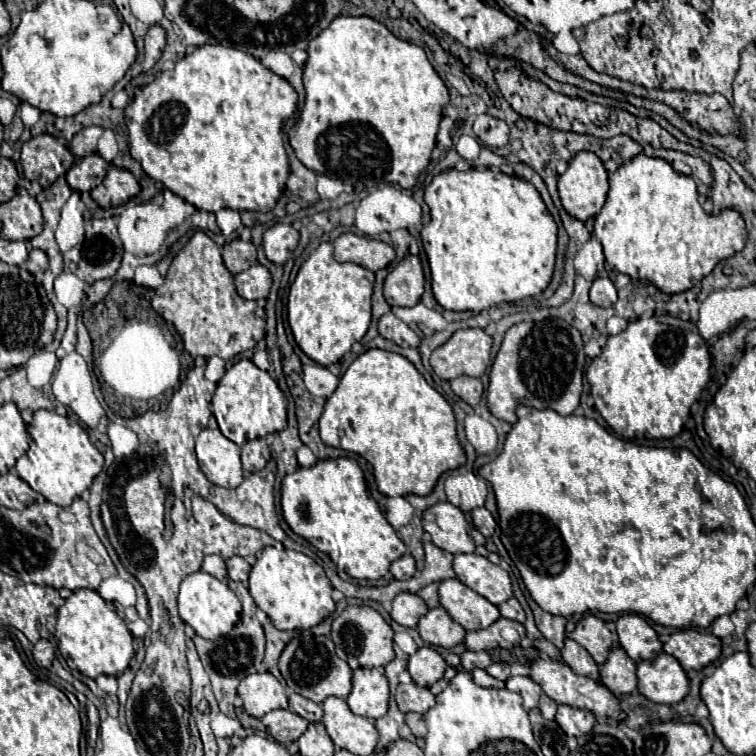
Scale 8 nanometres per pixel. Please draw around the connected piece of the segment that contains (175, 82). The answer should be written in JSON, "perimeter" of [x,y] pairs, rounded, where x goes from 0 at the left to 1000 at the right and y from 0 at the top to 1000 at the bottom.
{"perimeter":[[[267,60],[238,78],[230,91],[212,97],[198,112],[188,115],[167,142],[172,205],[188,218],[196,234],[212,239],[222,253],[265,279],[286,282],[296,274],[312,279],[357,279],[384,231],[373,189],[373,163],[392,147],[392,136],[394,126],[386,112],[333,73],[307,62]]]}

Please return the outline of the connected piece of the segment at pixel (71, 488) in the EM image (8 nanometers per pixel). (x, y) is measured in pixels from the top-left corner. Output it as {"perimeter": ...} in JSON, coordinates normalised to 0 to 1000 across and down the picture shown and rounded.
{"perimeter":[[[48,544],[45,557],[37,562],[37,570],[38,595],[20,614],[24,628],[71,668],[95,668],[95,663],[106,657],[106,652],[114,649],[122,642],[124,631],[135,623],[135,599],[124,591],[116,573],[101,557],[82,552],[74,544]]]}

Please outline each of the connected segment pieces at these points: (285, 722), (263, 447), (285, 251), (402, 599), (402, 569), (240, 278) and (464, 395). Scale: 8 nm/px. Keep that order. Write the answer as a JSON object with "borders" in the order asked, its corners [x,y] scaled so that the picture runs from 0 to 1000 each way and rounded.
{"borders":[[[[381,938],[357,940],[344,954],[352,959],[354,970],[373,985],[381,985],[381,983],[392,980],[407,962],[405,951],[399,951],[397,946],[392,946]]],[[[336,581],[328,583],[320,591],[320,618],[323,623],[344,623],[349,620],[349,615],[358,607],[356,590],[347,581]]],[[[365,295],[357,303],[352,303],[352,308],[349,308],[349,335],[352,335],[354,345],[360,345],[365,351],[376,351],[378,343],[392,329],[394,316],[397,316],[397,311],[386,298]]],[[[529,784],[521,790],[519,795],[519,808],[516,808],[516,816],[529,824],[532,829],[540,829],[540,832],[548,832],[553,819],[566,808],[563,798],[553,790],[553,787],[545,787],[545,784]]],[[[537,731],[529,739],[524,739],[519,745],[519,750],[516,750],[516,758],[521,761],[521,766],[540,766],[540,763],[548,761],[548,755],[550,755],[550,745],[548,745],[542,731]]],[[[336,348],[331,356],[325,356],[310,366],[310,377],[312,377],[312,385],[317,393],[341,398],[341,396],[354,393],[360,366],[352,353],[347,353],[344,348]]],[[[608,496],[608,499],[598,501],[595,509],[598,509],[598,517],[611,530],[616,530],[622,538],[630,538],[632,536],[632,530],[638,525],[638,517],[640,517],[638,504],[630,501],[630,499],[619,499],[619,496]]]]}

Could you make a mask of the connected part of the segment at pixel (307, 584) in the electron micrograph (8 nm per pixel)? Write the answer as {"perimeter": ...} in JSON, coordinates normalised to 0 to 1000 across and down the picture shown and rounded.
{"perimeter":[[[349,724],[339,734],[331,755],[331,787],[370,835],[410,832],[442,811],[439,774],[429,753],[402,731],[384,726]]]}

